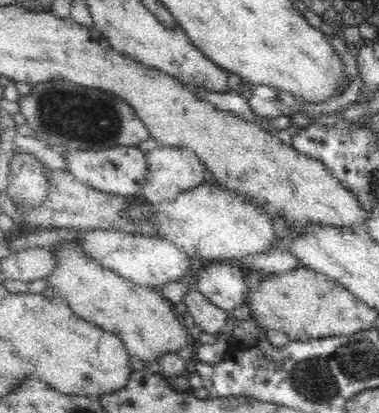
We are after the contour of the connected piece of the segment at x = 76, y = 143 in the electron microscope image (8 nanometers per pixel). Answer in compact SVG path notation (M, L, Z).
M51 79L47 83L34 84L30 94L19 96L17 101L21 114L27 121L26 124L34 132L34 138L53 148L64 145L69 149L100 151L119 145L137 147L143 140L149 138L149 129L147 129L145 123L142 123L134 109L130 108L129 104L123 99L119 99L107 91L87 90L87 87L75 86L68 80Z

